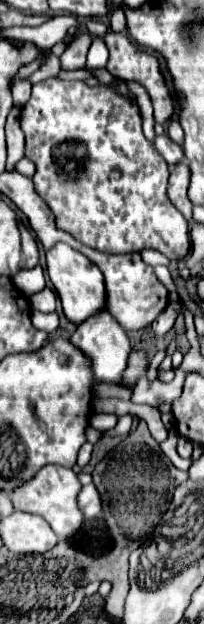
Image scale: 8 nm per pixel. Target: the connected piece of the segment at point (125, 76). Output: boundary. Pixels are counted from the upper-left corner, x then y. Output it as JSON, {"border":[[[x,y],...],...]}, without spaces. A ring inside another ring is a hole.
{"border":[[[108,33],[108,35],[104,35],[104,41],[106,41],[106,47],[108,47],[108,51],[110,51],[110,59],[108,59],[108,65],[106,65],[108,73],[110,73],[112,77],[116,77],[116,79],[122,79],[122,81],[140,83],[140,85],[148,91],[150,99],[152,99],[154,119],[156,119],[158,123],[166,123],[166,121],[172,117],[172,113],[176,111],[176,101],[174,101],[174,97],[170,95],[164,79],[162,79],[162,73],[160,73],[160,67],[158,67],[158,59],[156,59],[154,55],[150,55],[148,51],[142,51],[140,47],[136,47],[136,45],[134,45],[126,35],[122,35],[122,33]]]}

